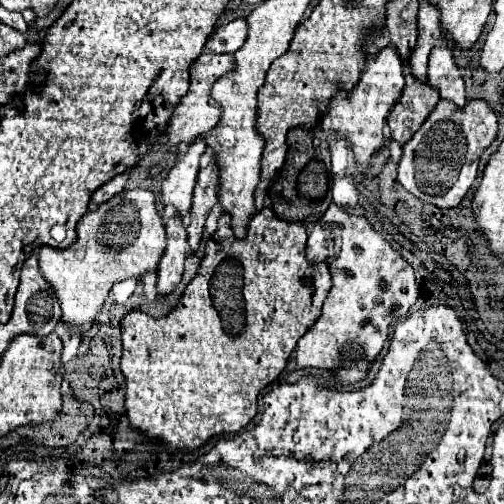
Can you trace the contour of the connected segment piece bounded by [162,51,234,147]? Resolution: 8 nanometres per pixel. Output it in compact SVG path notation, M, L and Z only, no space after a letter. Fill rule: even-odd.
M204 51L198 61L192 65L190 71L190 91L186 93L186 97L182 97L180 105L176 107L170 123L168 123L168 135L164 139L162 145L168 147L176 147L180 143L192 143L196 137L206 135L208 131L212 131L220 117L222 117L222 109L218 107L218 103L212 99L210 91L212 85L226 73L230 73L234 69L234 55L226 55L226 53L212 53L212 51Z

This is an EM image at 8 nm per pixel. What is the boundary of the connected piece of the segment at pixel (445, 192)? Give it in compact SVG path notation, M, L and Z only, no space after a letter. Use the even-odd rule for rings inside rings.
M472 99L466 107L454 107L454 103L446 107L446 103L440 101L426 123L404 143L398 181L424 203L440 209L460 205L476 179L482 151L496 139L496 129L498 117L484 99Z

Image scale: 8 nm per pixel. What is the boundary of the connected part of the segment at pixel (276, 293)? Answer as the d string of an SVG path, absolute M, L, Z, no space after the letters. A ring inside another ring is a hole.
M270 209L256 211L256 215L250 217L250 223L246 227L246 237L238 239L232 231L230 215L222 213L218 217L216 233L206 241L206 253L204 253L204 259L198 267L198 273L188 283L186 291L178 299L176 307L168 315L158 317L158 319L142 313L140 309L134 309L134 311L126 313L126 317L122 319L124 349L122 349L120 367L122 367L122 373L126 377L126 415L128 415L132 427L136 427L138 431L144 431L148 437L162 439L170 447L170 451L176 451L176 449L196 449L196 447L204 445L214 435L236 433L238 429L246 427L250 423L250 419L256 415L258 393L282 373L282 369L286 367L286 361L288 361L290 353L294 351L298 339L318 319L322 303L324 303L324 299L330 291L330 269L326 267L326 263L310 263L306 259L306 239L308 239L308 233L306 233L304 225L282 221Z

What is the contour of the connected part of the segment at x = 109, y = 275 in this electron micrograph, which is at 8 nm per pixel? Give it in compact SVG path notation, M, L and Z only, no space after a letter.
M130 189L130 191L122 191L116 197L112 197L110 201L102 203L96 211L88 211L80 221L78 221L78 241L74 243L74 247L68 249L54 249L54 247L40 247L40 271L46 277L46 281L56 289L56 295L60 299L62 305L62 321L80 329L82 333L86 333L90 329L90 325L94 323L102 303L108 297L108 291L112 289L112 285L120 279L126 277L142 277L146 271L152 271L158 267L160 257L164 255L166 249L166 231L164 231L164 223L162 217L156 209L156 197L150 189Z

